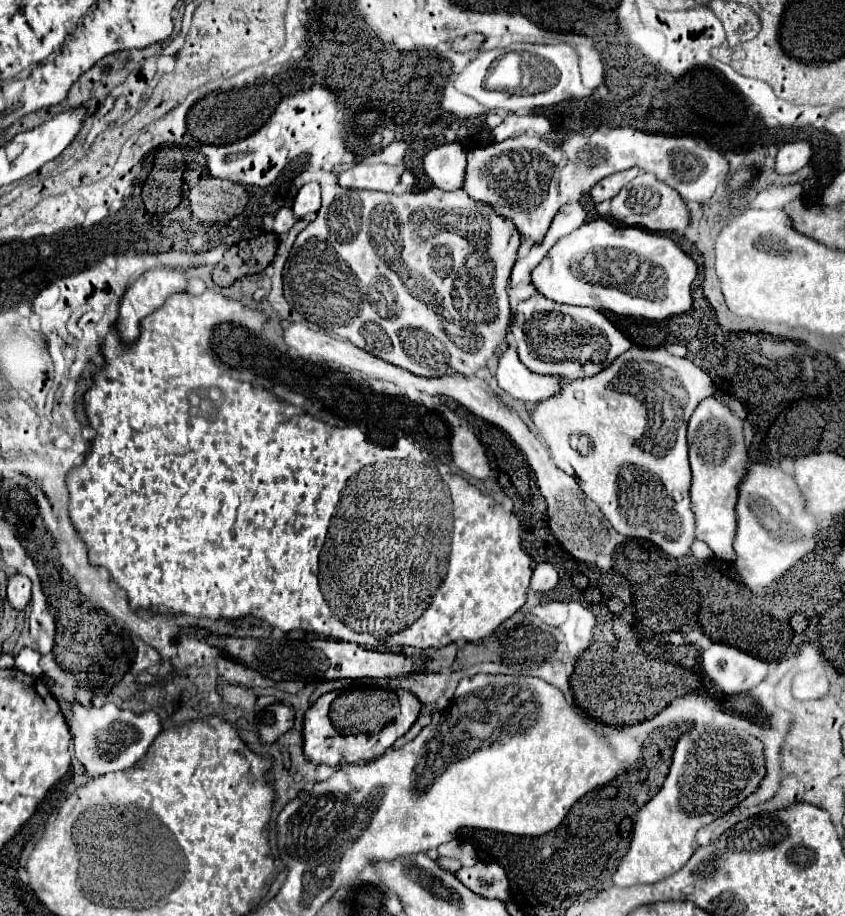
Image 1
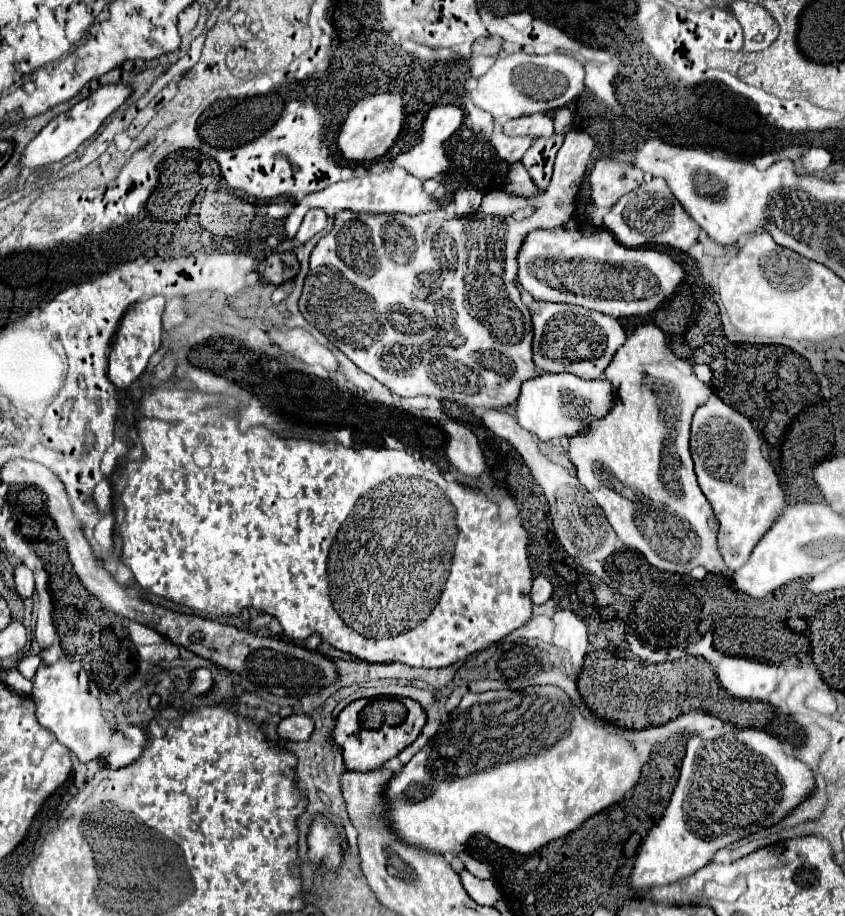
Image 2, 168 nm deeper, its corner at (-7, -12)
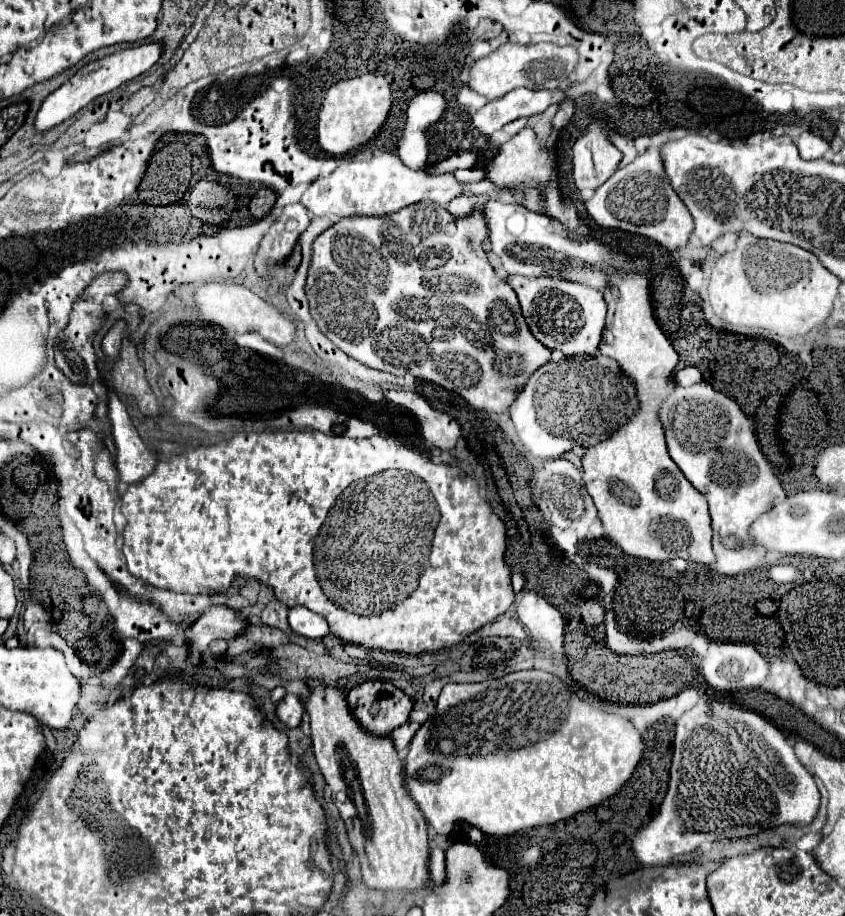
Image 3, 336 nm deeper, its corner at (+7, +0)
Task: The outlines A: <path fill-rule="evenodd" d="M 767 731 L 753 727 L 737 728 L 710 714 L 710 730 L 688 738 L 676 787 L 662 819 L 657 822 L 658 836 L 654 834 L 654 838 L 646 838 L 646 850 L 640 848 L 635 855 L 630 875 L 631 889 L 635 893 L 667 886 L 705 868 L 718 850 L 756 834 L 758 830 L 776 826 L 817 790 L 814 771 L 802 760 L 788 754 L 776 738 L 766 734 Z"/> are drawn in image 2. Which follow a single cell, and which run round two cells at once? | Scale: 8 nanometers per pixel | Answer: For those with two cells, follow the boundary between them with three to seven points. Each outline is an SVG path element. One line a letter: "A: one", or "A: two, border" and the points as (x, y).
A: one

